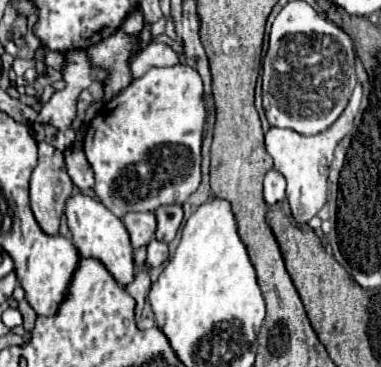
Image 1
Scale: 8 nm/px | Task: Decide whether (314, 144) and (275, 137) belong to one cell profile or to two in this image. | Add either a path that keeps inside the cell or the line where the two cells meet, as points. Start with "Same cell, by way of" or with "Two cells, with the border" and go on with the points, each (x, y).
Same cell, by way of (293, 153)

